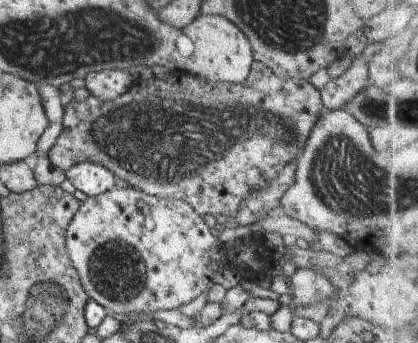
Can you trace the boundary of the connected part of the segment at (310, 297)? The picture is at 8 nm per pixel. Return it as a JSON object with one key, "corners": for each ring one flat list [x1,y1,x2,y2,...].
{"corners":[[296,269,290,276,289,292,294,306,315,304,328,298,336,288,326,276,313,273,310,269]]}

